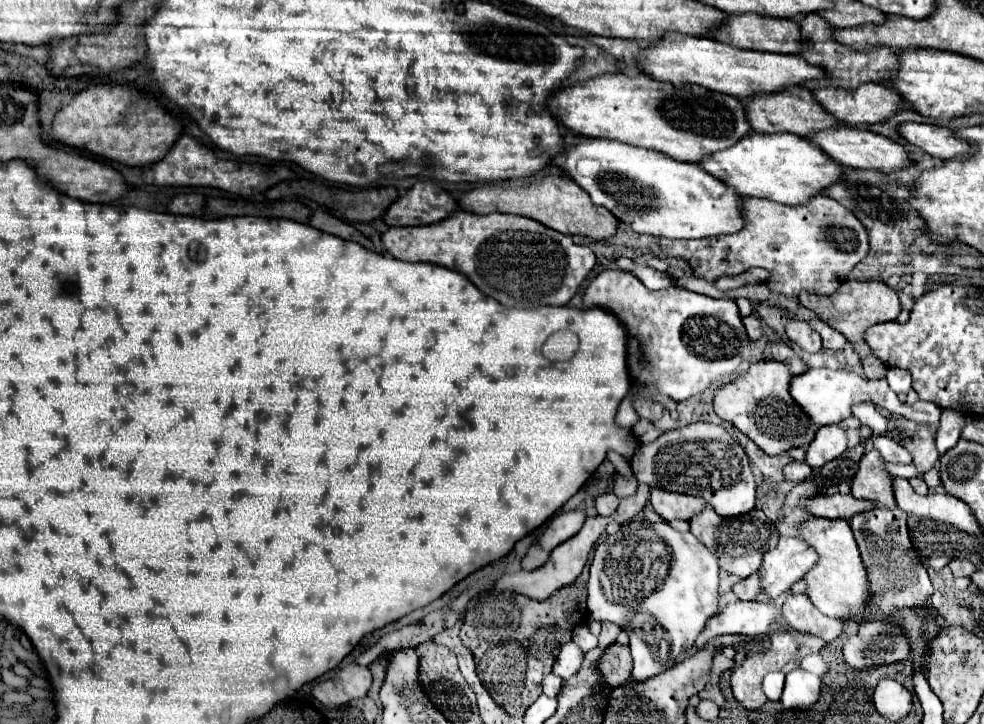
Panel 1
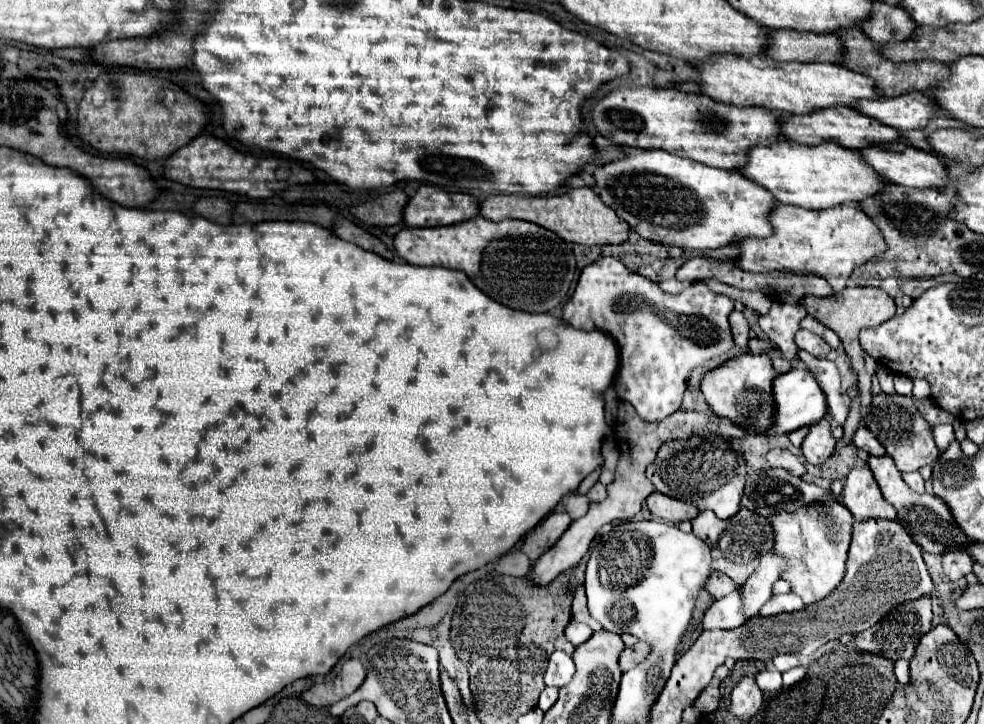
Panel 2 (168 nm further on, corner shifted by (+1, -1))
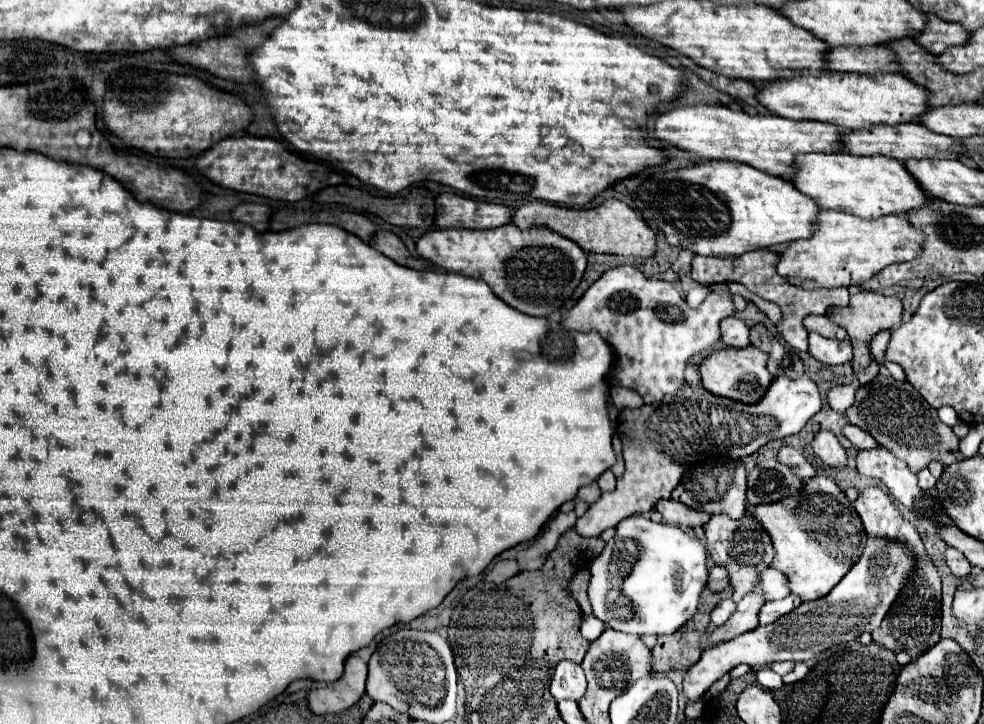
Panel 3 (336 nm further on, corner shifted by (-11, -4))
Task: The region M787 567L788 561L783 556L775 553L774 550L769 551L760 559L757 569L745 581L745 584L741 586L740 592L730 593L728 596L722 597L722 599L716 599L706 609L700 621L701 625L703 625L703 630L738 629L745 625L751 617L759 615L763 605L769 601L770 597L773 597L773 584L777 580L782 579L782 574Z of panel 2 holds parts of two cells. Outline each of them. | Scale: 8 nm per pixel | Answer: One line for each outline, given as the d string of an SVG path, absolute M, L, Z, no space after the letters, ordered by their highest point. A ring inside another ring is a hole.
M774 550L760 559L755 572L740 588L740 600L747 617L760 614L763 605L769 601L770 597L773 597L773 584L782 579L782 574L787 567L788 561Z
M734 592L714 600L706 609L700 623L703 630L730 630L745 625L749 619L745 615L740 592Z

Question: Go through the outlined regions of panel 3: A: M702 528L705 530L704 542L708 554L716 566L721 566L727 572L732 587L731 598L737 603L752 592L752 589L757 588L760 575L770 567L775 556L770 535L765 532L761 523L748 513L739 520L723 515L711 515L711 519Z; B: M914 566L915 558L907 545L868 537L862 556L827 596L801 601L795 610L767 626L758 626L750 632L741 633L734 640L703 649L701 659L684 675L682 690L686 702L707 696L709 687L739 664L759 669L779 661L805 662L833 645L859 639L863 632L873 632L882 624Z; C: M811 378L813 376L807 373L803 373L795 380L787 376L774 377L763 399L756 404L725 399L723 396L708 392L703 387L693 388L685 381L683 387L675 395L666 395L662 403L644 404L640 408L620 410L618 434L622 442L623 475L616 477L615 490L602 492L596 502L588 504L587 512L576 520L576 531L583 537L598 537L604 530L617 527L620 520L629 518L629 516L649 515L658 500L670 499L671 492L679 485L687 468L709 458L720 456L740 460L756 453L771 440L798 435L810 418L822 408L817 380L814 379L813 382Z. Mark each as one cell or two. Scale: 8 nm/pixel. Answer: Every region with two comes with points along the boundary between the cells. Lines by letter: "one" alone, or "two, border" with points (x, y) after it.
A: one
B: one
C: one

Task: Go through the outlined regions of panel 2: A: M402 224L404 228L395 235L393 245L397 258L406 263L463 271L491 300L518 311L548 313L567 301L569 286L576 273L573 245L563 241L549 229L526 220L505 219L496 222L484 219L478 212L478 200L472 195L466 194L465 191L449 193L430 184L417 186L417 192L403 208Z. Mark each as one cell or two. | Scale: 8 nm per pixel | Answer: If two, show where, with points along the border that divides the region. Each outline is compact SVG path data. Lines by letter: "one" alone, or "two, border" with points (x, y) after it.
A: two, border (478, 215), (476, 214), (465, 220), (447, 225), (432, 227), (404, 226)

